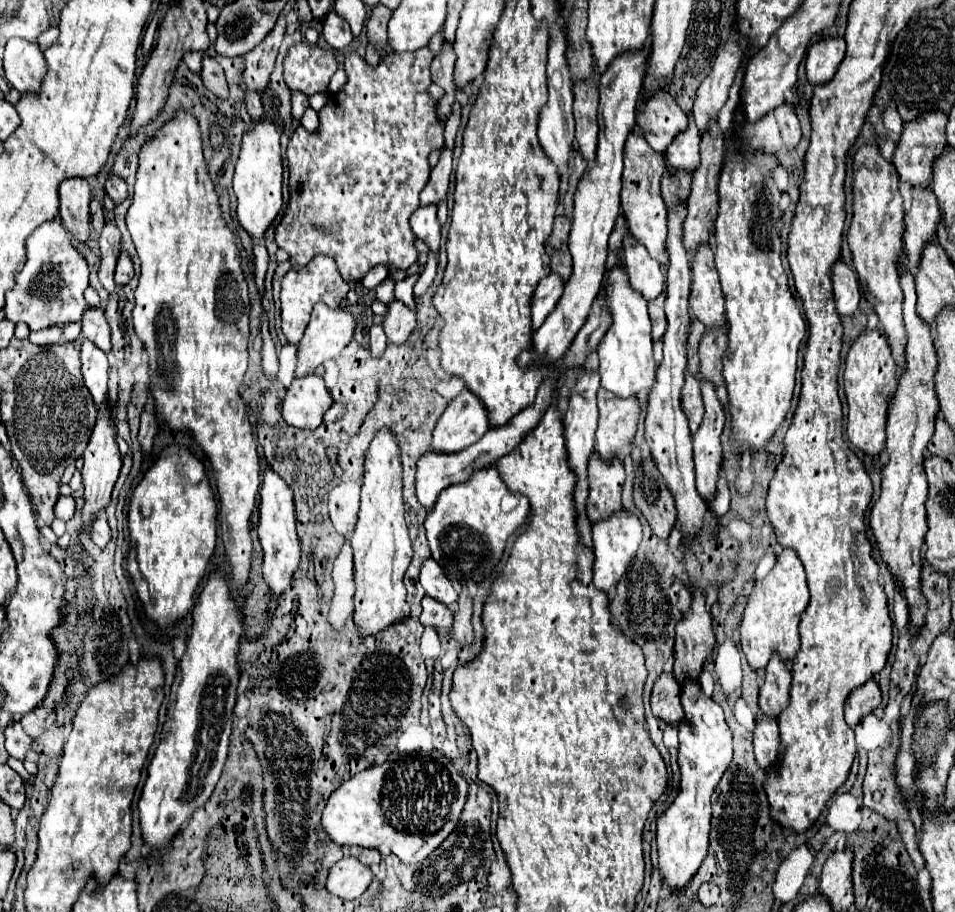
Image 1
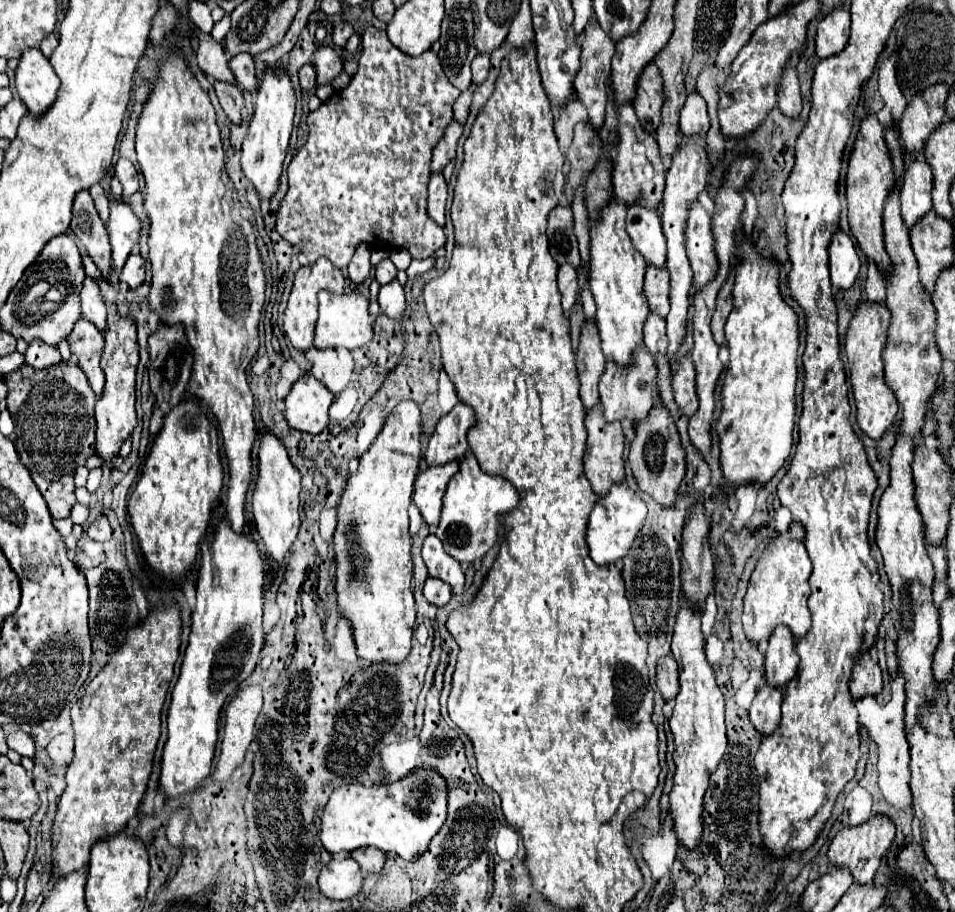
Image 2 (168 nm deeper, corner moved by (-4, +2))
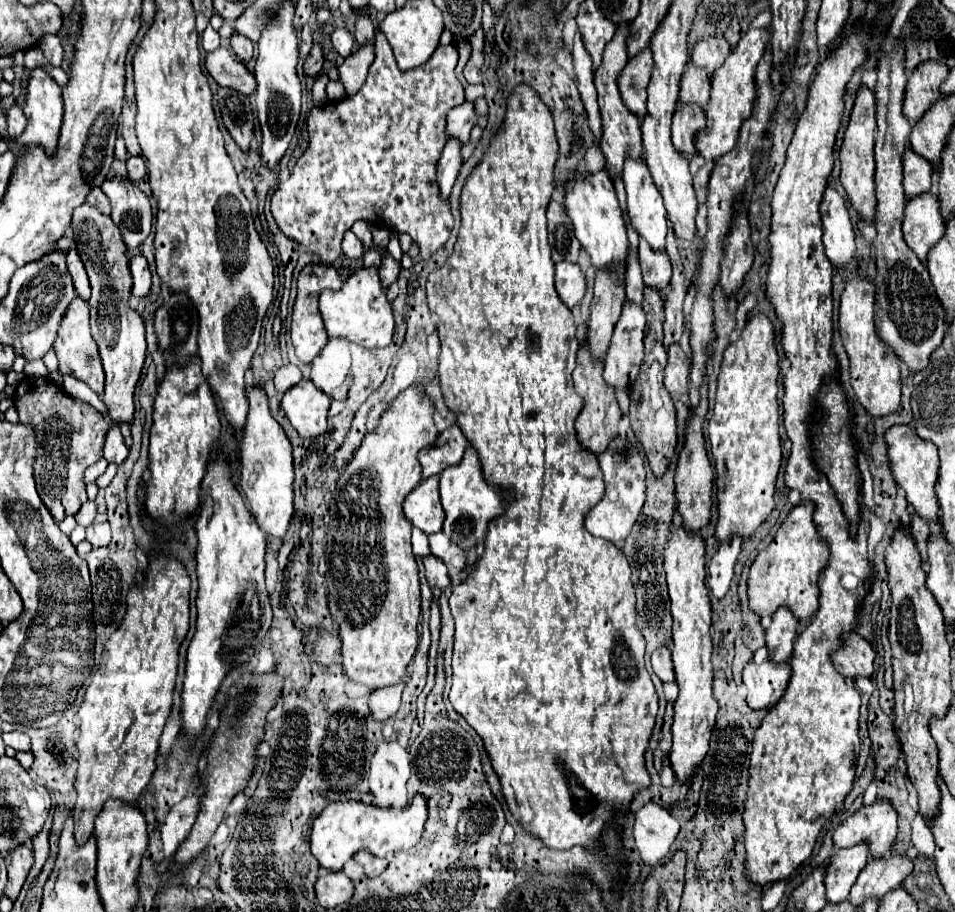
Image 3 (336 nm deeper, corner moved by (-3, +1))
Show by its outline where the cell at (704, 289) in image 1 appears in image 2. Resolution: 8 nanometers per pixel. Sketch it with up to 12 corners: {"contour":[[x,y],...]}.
{"contour":[[699,203],[689,213],[685,237],[699,289],[719,267],[711,217]]}

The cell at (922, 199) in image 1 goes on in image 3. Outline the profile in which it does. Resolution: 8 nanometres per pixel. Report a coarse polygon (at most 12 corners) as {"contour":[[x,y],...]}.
{"contour":[[906,148],[902,186],[908,198],[930,192],[934,166]]}

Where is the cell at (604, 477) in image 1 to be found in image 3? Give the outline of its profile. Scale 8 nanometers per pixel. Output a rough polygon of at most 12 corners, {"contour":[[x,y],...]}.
{"contour":[[582,340],[572,374],[584,398],[576,420],[592,454],[618,434],[622,418],[614,390],[602,380]]}

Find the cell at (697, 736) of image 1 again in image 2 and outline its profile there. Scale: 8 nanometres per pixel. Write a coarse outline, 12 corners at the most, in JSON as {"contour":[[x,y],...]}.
{"contour":[[681,599],[681,689],[669,727],[679,847],[701,845],[703,797],[729,743],[701,613]]}

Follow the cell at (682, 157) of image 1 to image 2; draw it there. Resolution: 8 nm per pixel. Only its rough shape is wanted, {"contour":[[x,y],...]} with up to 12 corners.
{"contour":[[697,91],[687,95],[679,117],[685,137],[707,137],[707,105]]}

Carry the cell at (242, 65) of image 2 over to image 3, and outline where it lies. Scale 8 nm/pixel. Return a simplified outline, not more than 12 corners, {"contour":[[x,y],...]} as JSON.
{"contour":[[234,32],[232,50],[250,62],[254,44],[250,38]]}

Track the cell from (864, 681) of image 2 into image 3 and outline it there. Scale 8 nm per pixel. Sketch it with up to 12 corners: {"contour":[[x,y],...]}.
{"contour":[[842,634],[842,648],[830,654],[834,668],[850,680],[870,678],[870,642]]}

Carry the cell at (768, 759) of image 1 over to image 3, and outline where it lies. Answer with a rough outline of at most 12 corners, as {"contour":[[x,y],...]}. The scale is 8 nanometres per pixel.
{"contour":[[766,658],[742,670],[748,706],[772,708],[782,698],[792,668]]}

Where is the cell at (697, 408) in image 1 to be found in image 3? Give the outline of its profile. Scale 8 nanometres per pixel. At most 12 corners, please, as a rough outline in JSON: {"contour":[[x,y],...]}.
{"contour":[[680,344],[668,346],[664,386],[688,392],[690,358]]}

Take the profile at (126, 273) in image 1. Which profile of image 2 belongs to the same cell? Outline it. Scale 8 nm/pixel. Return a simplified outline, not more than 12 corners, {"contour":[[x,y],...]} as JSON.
{"contour":[[137,249],[127,257],[119,281],[137,289],[145,281],[145,265]]}

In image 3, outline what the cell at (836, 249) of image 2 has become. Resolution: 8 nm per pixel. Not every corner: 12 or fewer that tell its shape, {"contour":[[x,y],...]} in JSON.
{"contour":[[826,186],[824,248],[840,268],[856,252],[844,198]]}

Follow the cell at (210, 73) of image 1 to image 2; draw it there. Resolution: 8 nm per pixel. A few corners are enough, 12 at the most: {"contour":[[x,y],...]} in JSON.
{"contour":[[215,81],[219,103],[233,123],[241,123],[241,89]]}

